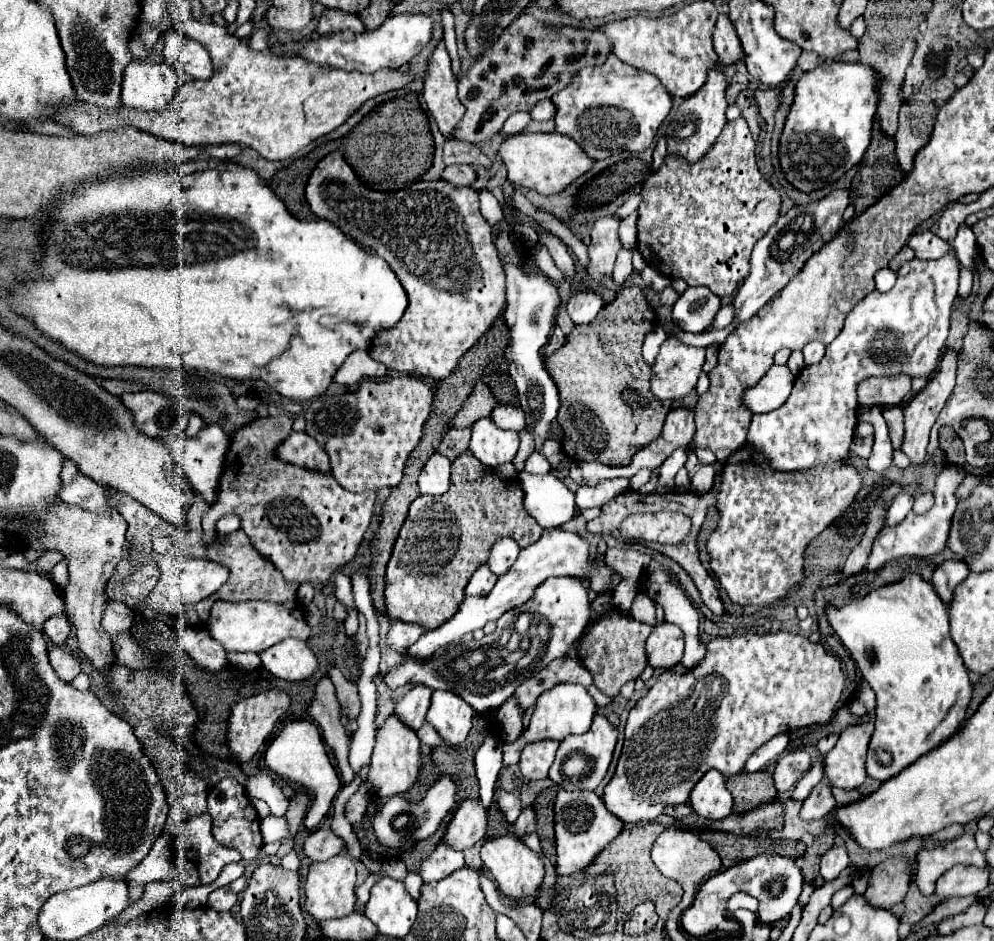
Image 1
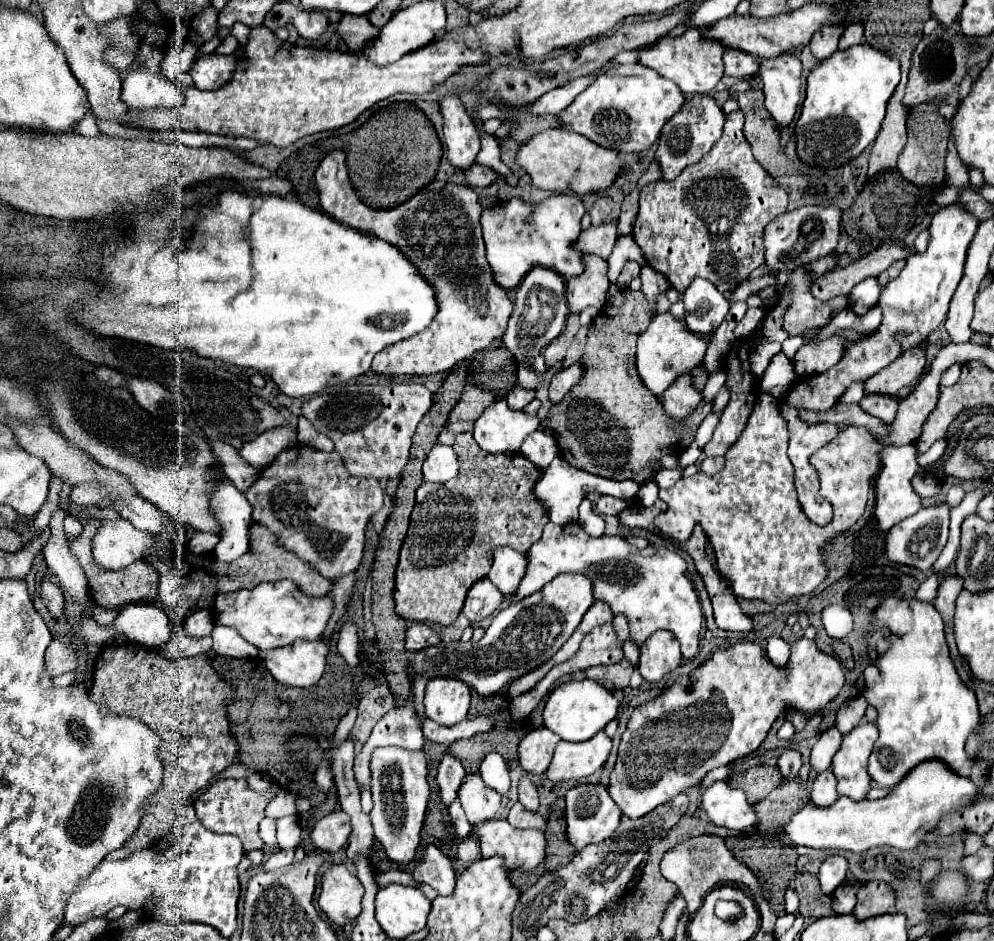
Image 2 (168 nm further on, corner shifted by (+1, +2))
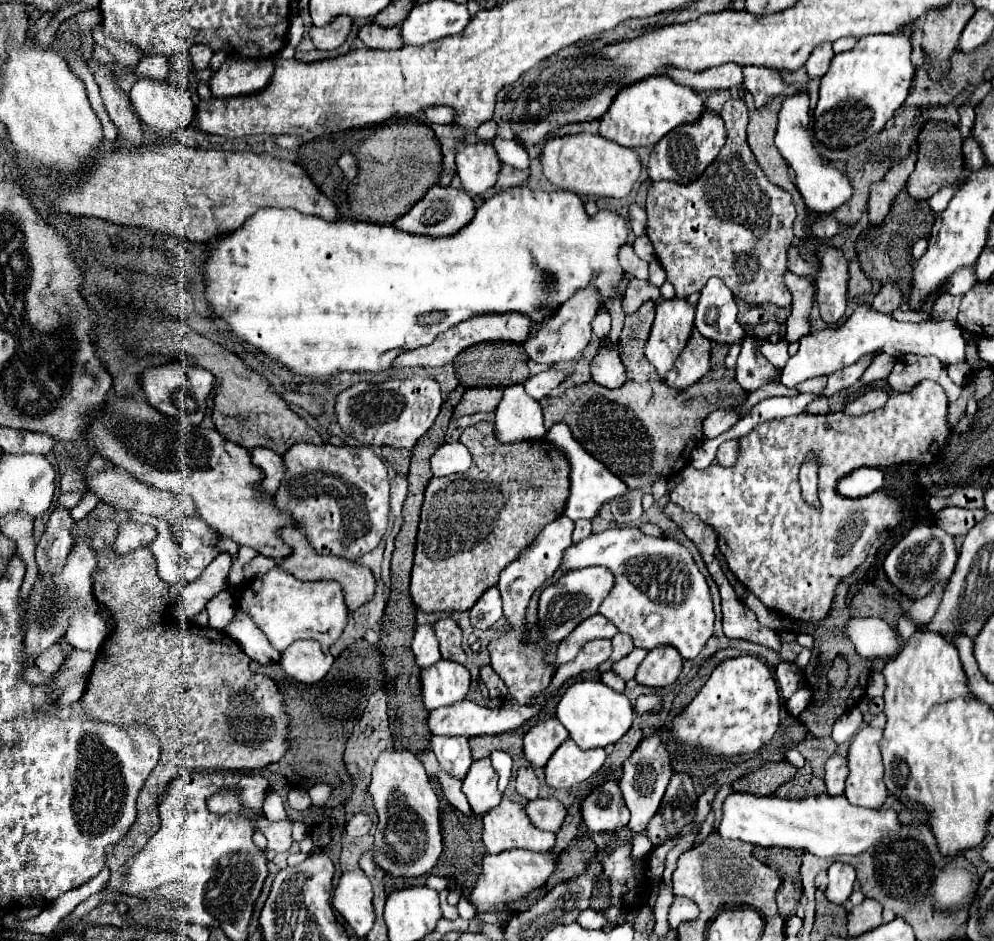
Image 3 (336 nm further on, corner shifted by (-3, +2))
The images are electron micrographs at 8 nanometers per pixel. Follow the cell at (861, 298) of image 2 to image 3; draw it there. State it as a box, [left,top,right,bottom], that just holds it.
[780,305,966,387]

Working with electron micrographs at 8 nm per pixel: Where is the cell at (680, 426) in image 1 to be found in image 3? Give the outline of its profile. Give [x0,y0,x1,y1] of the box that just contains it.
[664,327,710,389]

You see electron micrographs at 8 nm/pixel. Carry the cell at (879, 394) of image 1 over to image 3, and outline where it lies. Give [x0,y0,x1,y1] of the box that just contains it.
[888,355,962,401]

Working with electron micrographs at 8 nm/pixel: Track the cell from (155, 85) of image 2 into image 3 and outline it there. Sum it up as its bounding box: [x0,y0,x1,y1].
[130,79,194,135]

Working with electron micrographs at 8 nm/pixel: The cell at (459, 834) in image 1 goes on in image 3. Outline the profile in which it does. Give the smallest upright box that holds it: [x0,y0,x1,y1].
[462,757,502,815]

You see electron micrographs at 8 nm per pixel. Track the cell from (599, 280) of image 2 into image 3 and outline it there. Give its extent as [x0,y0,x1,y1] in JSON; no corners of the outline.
[524,287,600,365]

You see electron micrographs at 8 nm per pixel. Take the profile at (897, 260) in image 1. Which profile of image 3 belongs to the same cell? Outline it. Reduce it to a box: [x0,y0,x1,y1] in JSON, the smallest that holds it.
[872,283,902,315]

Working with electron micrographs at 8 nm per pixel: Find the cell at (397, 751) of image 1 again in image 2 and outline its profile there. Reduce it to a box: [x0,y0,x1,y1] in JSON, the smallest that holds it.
[370,747,430,863]

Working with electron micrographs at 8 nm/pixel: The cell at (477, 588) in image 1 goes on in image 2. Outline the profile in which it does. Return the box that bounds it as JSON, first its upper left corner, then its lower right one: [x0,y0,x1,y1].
[462,577,502,621]

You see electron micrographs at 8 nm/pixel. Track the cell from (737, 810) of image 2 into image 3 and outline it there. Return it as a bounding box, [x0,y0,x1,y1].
[718,793,900,857]

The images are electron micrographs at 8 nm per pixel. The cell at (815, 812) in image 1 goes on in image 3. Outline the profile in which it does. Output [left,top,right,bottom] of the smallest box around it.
[826,753,848,795]

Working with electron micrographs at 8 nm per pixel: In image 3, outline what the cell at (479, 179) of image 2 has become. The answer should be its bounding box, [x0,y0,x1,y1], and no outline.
[496,165,530,191]

